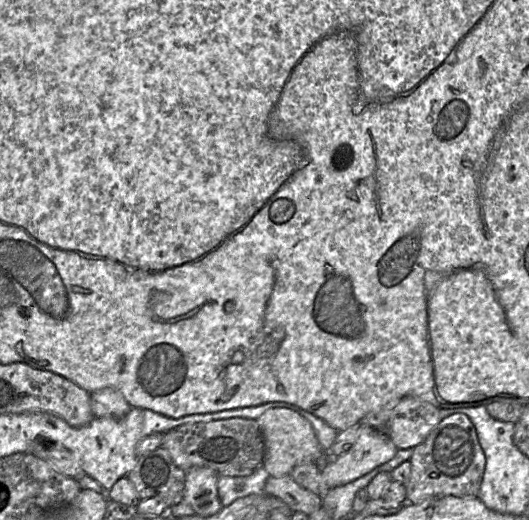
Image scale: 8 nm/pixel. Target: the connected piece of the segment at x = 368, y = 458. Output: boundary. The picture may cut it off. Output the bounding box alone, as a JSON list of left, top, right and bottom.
[321,425,397,490]

